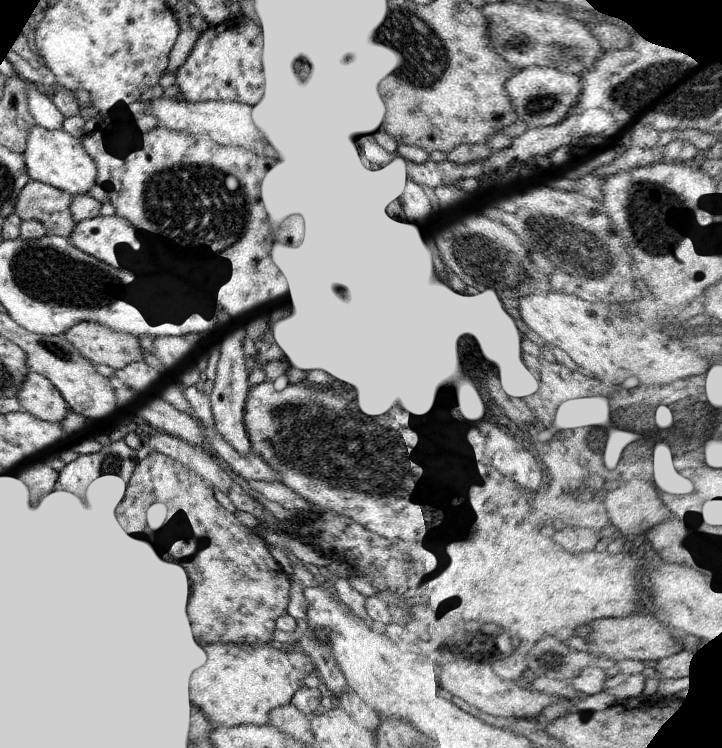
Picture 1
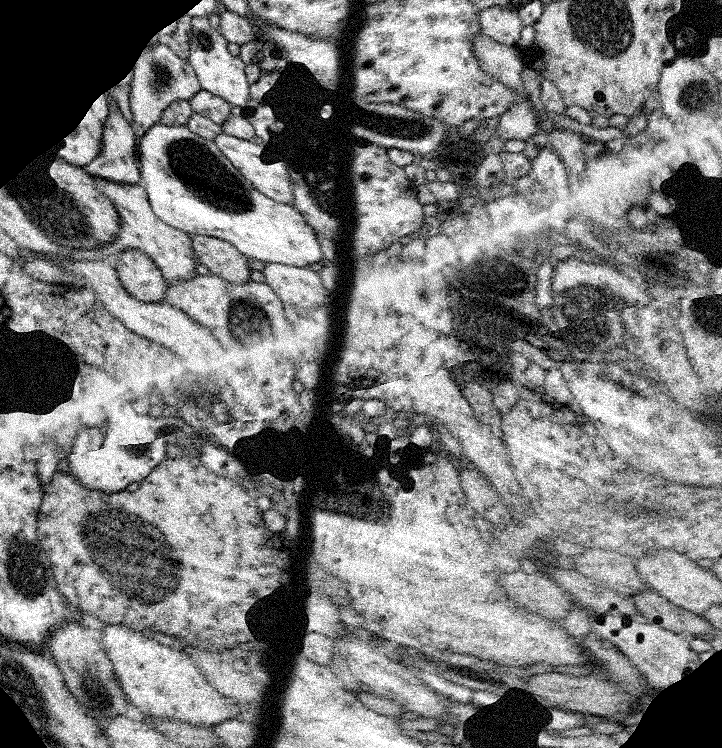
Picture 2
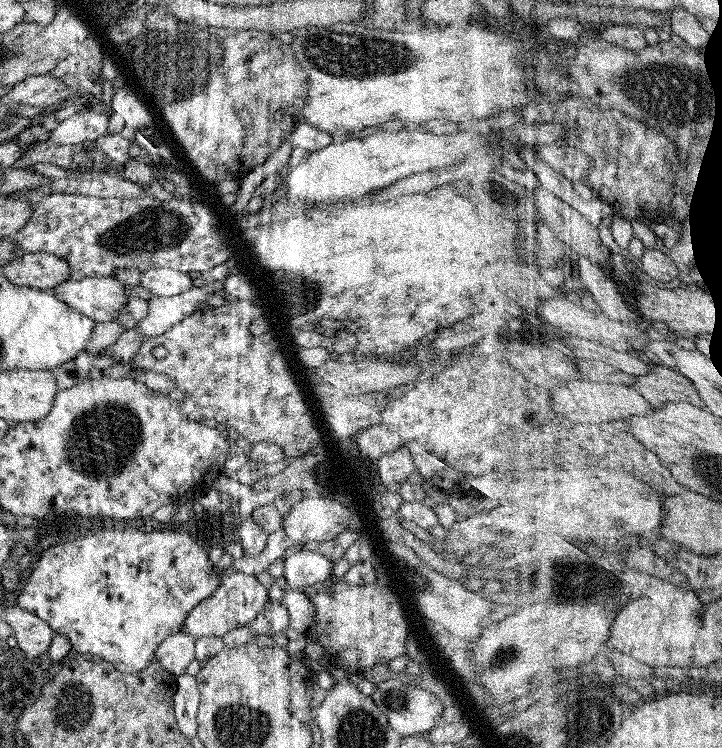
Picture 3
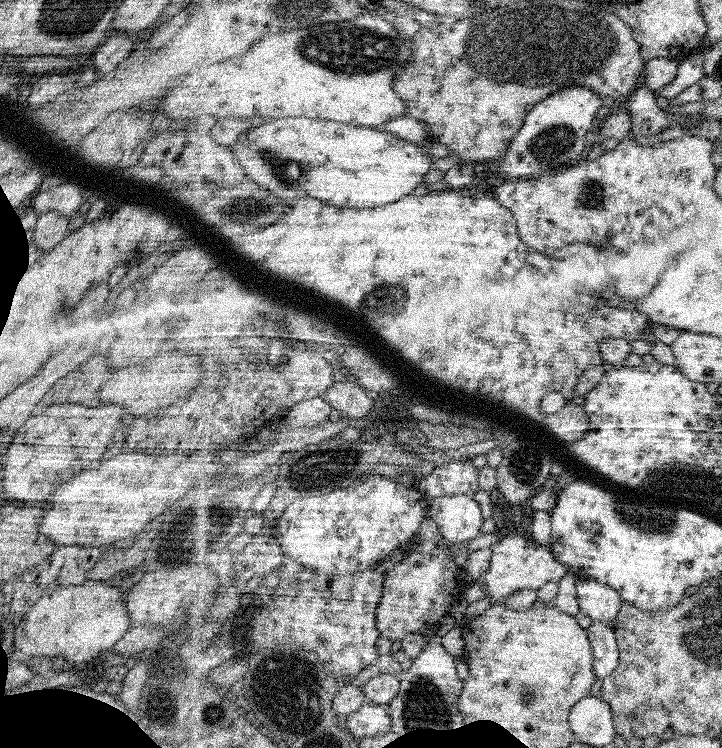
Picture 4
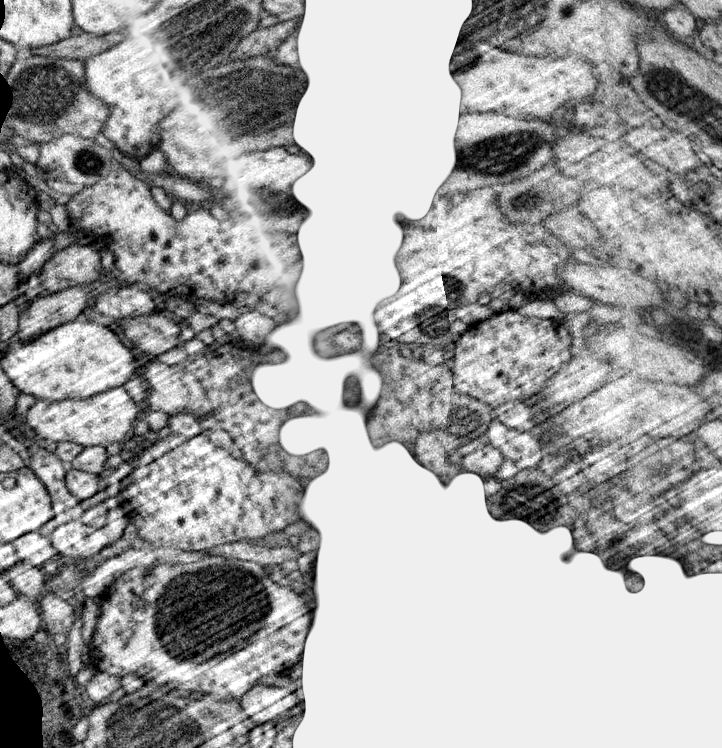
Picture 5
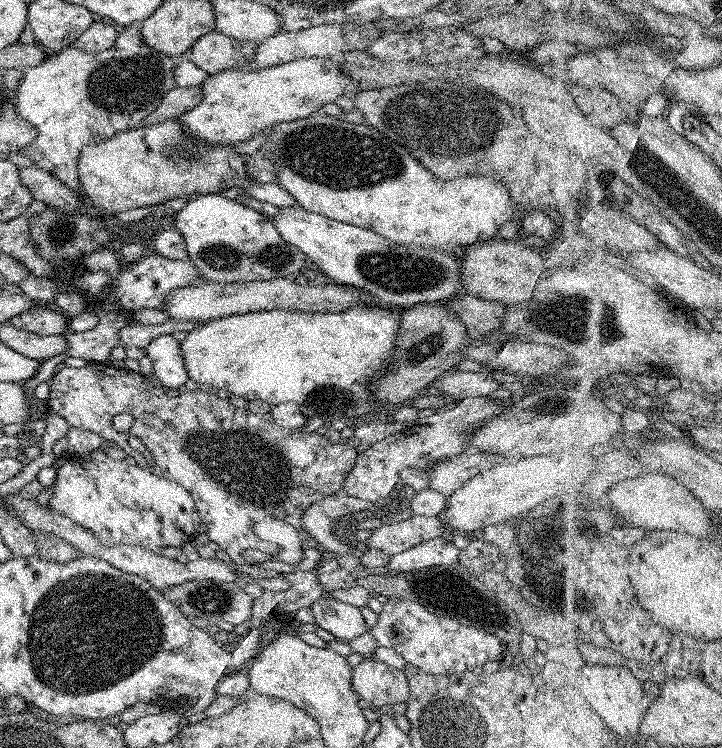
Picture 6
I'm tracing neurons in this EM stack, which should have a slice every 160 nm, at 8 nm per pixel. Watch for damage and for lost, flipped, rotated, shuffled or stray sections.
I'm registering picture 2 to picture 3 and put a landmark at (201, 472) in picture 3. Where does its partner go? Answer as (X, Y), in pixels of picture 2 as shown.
(400, 186)

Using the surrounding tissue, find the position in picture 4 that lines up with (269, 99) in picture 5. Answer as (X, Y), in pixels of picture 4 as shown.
(549, 48)

